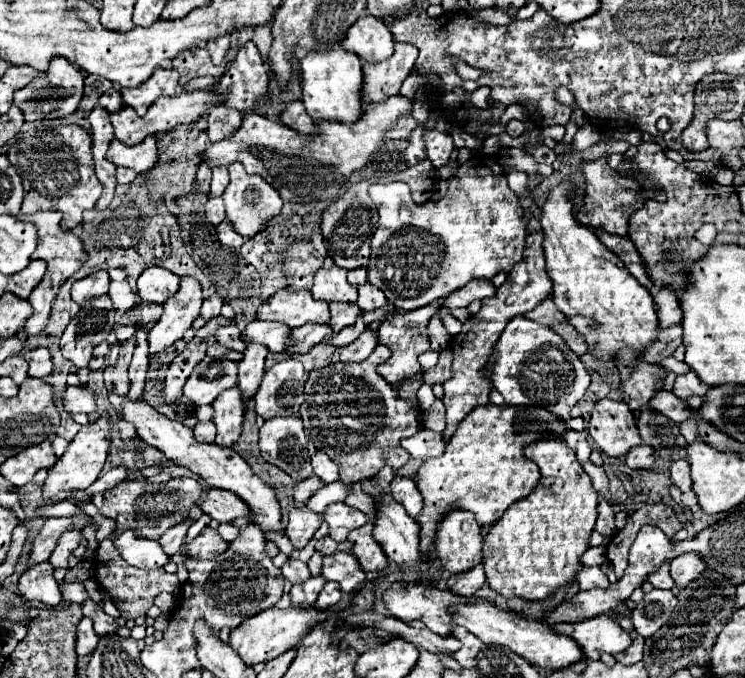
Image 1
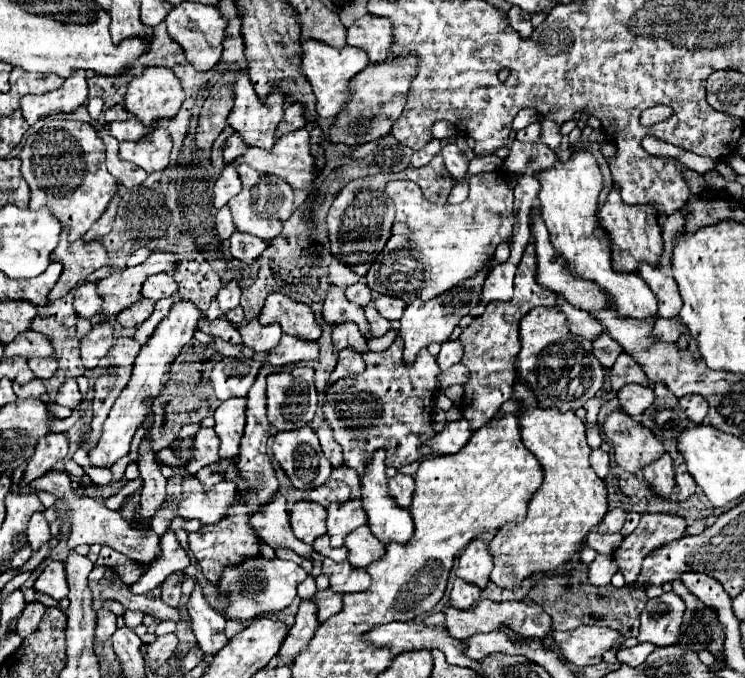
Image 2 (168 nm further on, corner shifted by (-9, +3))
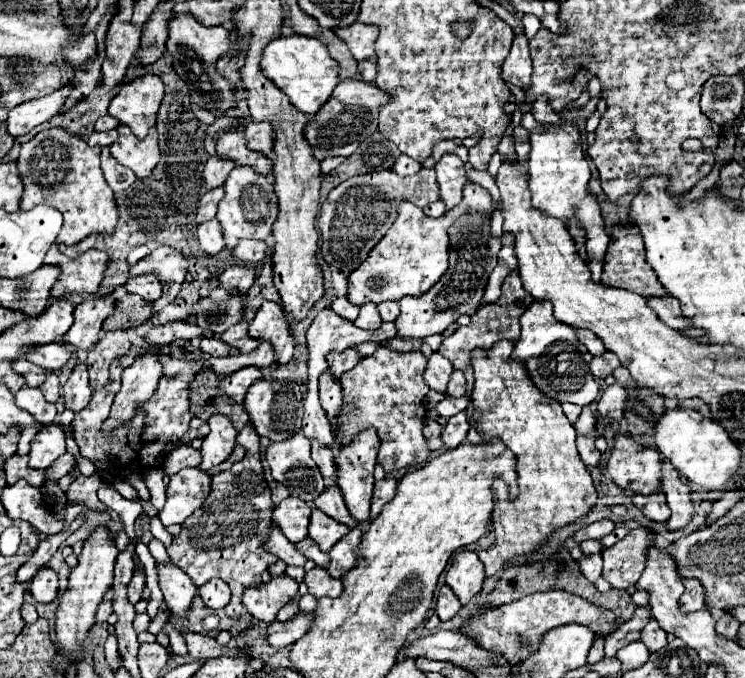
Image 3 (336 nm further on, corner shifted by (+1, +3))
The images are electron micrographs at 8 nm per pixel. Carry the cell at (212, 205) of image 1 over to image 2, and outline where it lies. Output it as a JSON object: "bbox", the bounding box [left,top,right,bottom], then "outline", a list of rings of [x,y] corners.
{"bbox":[215,206,235,240],"outline":[[[227,206],[217,212],[217,216],[215,216],[215,228],[217,228],[217,234],[223,240],[229,240],[231,234],[235,232],[235,224],[233,224],[233,218],[231,218],[231,210]]]}

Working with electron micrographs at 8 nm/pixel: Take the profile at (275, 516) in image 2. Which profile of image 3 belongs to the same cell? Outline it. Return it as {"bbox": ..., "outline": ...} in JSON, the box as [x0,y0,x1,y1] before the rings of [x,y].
{"bbox":[265,524,307,566],"outline":[[[271,524],[271,528],[269,528],[269,538],[265,542],[265,550],[275,554],[277,558],[287,562],[289,566],[303,566],[307,562],[307,558],[303,554],[299,554],[295,544],[289,542],[285,538],[285,534],[281,534],[281,530],[277,530],[275,524]]]}

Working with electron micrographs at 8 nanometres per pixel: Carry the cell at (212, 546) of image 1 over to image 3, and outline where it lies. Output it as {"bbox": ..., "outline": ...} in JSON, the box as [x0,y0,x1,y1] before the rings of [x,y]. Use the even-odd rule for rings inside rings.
{"bbox":[167,424,277,636],"outline":[[[245,424],[245,428],[237,434],[235,442],[245,448],[243,460],[235,462],[229,470],[211,476],[211,494],[205,500],[205,506],[197,510],[191,518],[185,520],[179,536],[173,538],[173,544],[167,548],[167,554],[175,566],[181,566],[185,574],[193,578],[195,586],[203,586],[211,578],[221,578],[231,588],[231,602],[221,610],[211,610],[203,604],[203,600],[193,600],[193,610],[187,616],[169,616],[169,622],[177,630],[191,630],[205,636],[217,636],[221,630],[229,630],[233,636],[243,632],[251,624],[251,616],[241,616],[243,604],[241,594],[247,586],[261,584],[261,574],[267,570],[277,558],[267,554],[263,544],[267,540],[267,530],[271,526],[273,502],[271,490],[263,476],[263,466],[259,460],[259,434]],[[207,616],[217,616],[219,624],[215,630],[205,628],[203,620]]]}

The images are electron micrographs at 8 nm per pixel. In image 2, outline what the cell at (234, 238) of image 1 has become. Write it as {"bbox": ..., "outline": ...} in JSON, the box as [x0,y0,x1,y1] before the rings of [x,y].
{"bbox":[229,232,267,264],"outline":[[[237,232],[235,236],[231,236],[229,242],[231,242],[231,254],[245,264],[253,264],[267,248],[267,242],[243,232]]]}

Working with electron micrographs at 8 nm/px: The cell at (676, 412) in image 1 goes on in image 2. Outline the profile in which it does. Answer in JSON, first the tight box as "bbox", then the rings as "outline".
{"bbox":[679,394,709,424],"outline":[[[687,394],[687,398],[681,398],[679,404],[681,404],[681,410],[685,412],[685,416],[695,424],[703,422],[707,412],[709,412],[707,400],[703,396],[699,396],[699,394]]]}

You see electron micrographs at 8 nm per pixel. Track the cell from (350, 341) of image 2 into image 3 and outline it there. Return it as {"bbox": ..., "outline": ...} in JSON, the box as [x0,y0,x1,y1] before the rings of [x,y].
{"bbox":[327,348,361,378],"outline":[[[349,348],[349,350],[343,350],[341,354],[329,354],[327,360],[329,360],[329,366],[333,368],[333,374],[339,378],[345,370],[351,370],[361,360],[361,356],[357,350]]]}

